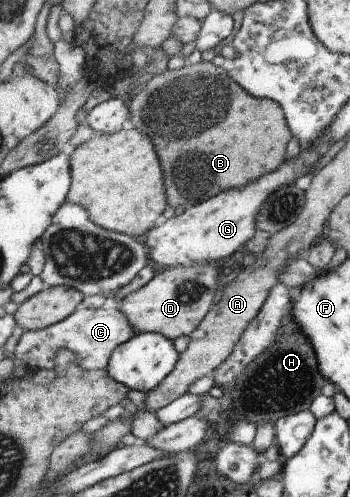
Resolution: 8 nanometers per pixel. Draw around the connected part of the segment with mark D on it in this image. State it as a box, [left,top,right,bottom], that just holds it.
[118,262,224,340]

